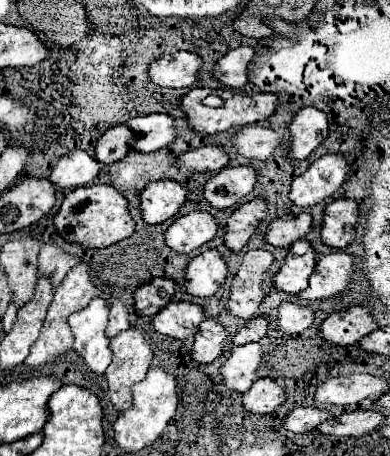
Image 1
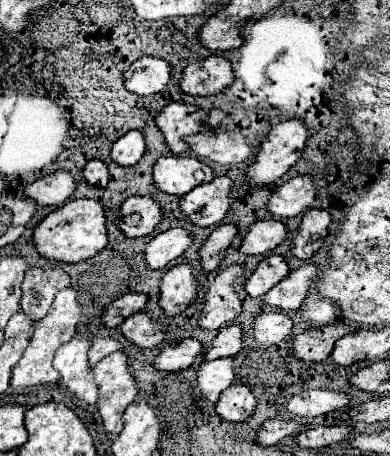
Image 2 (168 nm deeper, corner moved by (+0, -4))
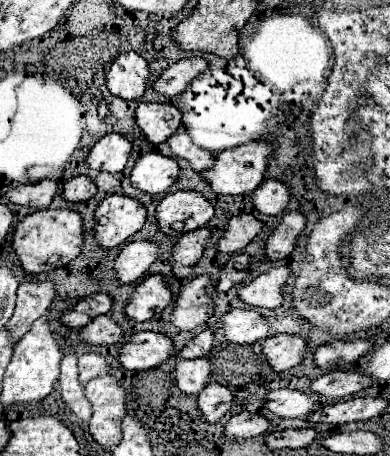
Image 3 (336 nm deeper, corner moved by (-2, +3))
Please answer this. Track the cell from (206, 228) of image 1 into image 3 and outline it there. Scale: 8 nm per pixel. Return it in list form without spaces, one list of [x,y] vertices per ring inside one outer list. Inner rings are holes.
[[[142,240],[124,244],[120,254],[114,258],[114,274],[118,284],[138,282],[156,258],[158,258],[158,246],[154,242]]]

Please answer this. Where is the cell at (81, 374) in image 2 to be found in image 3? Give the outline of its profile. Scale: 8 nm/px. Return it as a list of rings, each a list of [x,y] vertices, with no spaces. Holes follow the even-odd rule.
[[[70,352],[62,358],[60,362],[60,392],[62,392],[62,400],[68,404],[68,408],[76,414],[78,420],[88,422],[92,416],[92,408],[90,402],[84,398],[84,388],[78,382],[78,358]]]

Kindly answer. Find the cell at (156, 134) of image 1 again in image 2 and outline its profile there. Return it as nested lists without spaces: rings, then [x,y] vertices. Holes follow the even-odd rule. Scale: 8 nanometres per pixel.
[[[128,131],[124,137],[120,137],[114,145],[112,145],[112,159],[122,165],[134,165],[142,159],[142,155],[146,153],[146,141],[144,141],[144,133],[142,131]]]

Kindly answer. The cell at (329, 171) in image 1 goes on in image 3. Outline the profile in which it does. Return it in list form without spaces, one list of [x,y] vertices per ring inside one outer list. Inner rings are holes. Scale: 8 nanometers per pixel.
[[[264,180],[260,184],[260,188],[256,188],[256,192],[250,194],[252,196],[252,204],[258,212],[266,214],[266,216],[278,216],[280,212],[284,212],[288,200],[290,200],[290,190],[286,184],[278,182],[278,180]]]

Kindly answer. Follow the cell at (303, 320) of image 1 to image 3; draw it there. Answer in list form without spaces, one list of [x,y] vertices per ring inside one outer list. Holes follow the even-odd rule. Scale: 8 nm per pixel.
[[[244,308],[244,310],[232,310],[228,314],[222,314],[220,318],[222,334],[228,342],[234,344],[254,344],[266,338],[268,334],[268,318],[262,318],[256,310]]]

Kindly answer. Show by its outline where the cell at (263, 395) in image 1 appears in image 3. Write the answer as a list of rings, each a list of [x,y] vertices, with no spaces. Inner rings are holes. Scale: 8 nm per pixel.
[[[208,384],[198,394],[198,410],[206,422],[218,422],[232,406],[232,392],[222,384]]]

